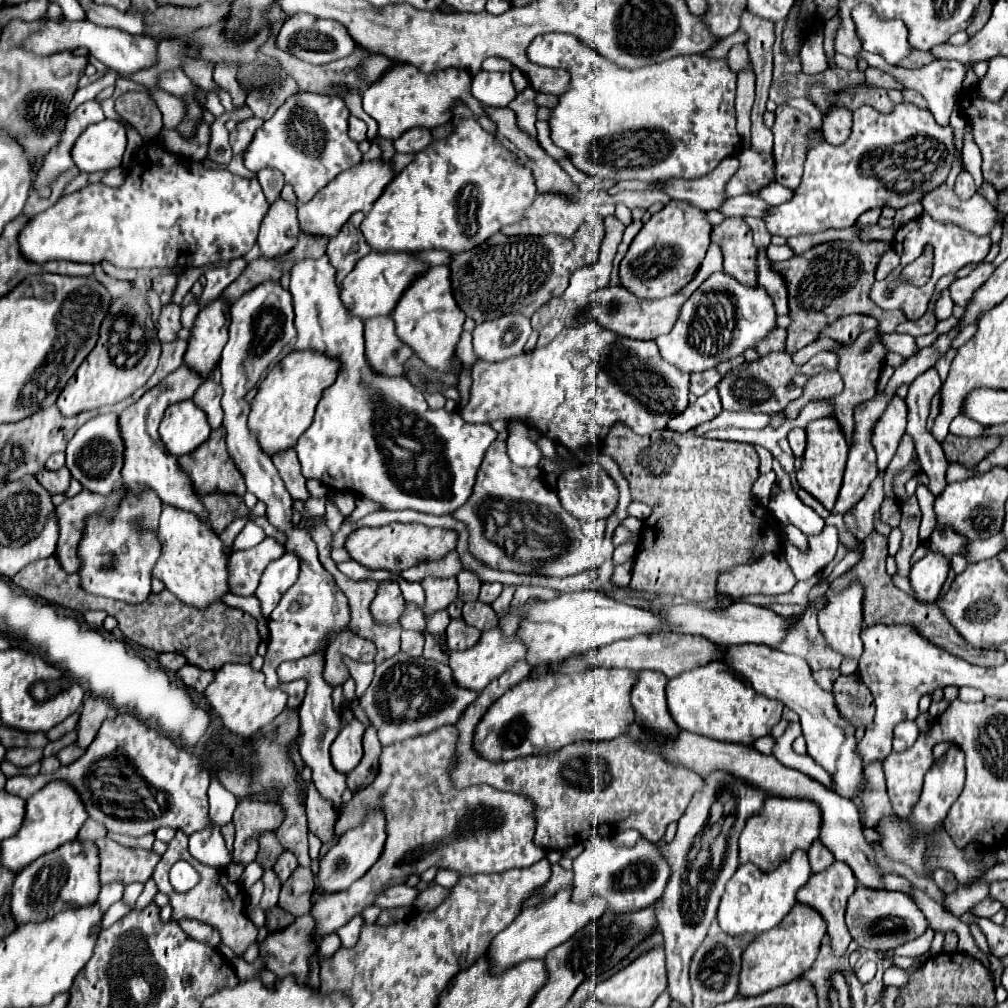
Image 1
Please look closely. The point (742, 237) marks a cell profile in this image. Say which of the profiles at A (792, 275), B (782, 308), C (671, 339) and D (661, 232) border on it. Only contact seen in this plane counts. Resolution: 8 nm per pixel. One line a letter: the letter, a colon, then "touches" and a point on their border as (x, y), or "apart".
A: apart
B: touches (756, 265)
C: touches (737, 279)
D: touches (709, 234)

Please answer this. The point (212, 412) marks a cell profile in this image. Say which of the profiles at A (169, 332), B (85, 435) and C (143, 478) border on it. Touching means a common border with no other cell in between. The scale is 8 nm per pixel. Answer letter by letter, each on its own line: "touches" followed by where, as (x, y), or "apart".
A: apart
B: apart
C: touches (196, 388)

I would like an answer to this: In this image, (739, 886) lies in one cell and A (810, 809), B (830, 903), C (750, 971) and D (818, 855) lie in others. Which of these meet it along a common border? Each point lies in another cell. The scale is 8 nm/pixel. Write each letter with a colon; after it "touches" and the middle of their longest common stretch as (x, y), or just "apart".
A: touches (775, 867)
B: touches (801, 886)
C: touches (779, 923)
D: touches (809, 864)

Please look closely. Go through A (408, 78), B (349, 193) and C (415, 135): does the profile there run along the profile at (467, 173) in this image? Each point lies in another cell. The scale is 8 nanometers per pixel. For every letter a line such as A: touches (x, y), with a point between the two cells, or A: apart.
A: touches (463, 104)
B: touches (380, 194)
C: touches (425, 147)

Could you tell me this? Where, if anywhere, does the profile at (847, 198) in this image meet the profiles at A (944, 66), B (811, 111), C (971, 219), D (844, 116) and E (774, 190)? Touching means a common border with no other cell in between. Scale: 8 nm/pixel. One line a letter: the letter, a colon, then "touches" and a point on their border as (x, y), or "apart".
A: touches (935, 119)
B: touches (805, 155)
C: touches (932, 190)
D: touches (844, 140)
E: touches (783, 201)

